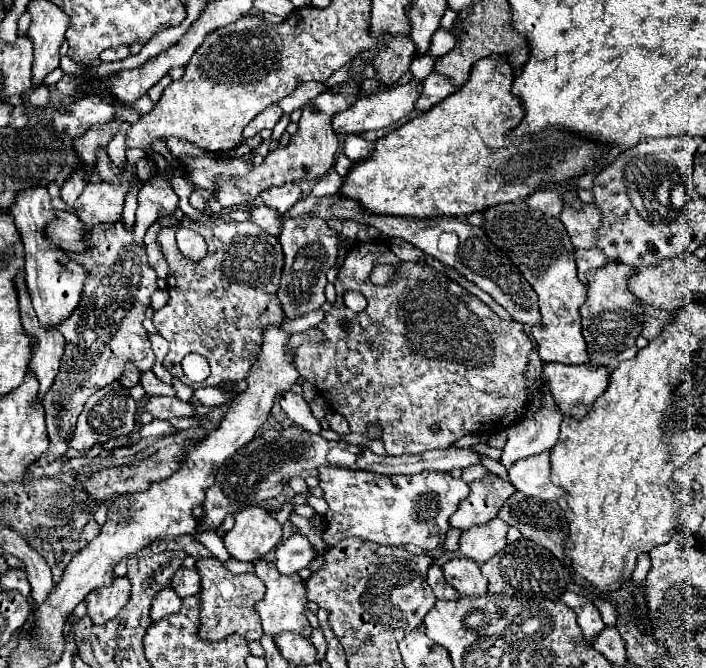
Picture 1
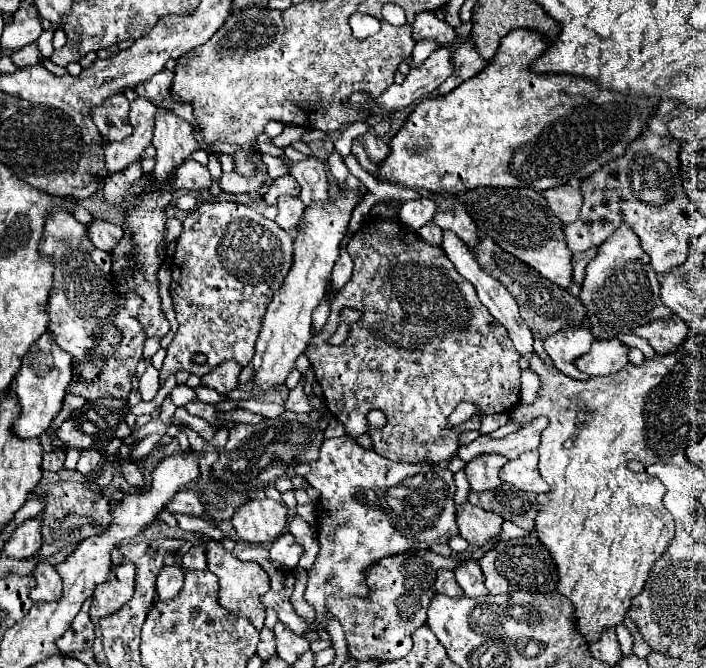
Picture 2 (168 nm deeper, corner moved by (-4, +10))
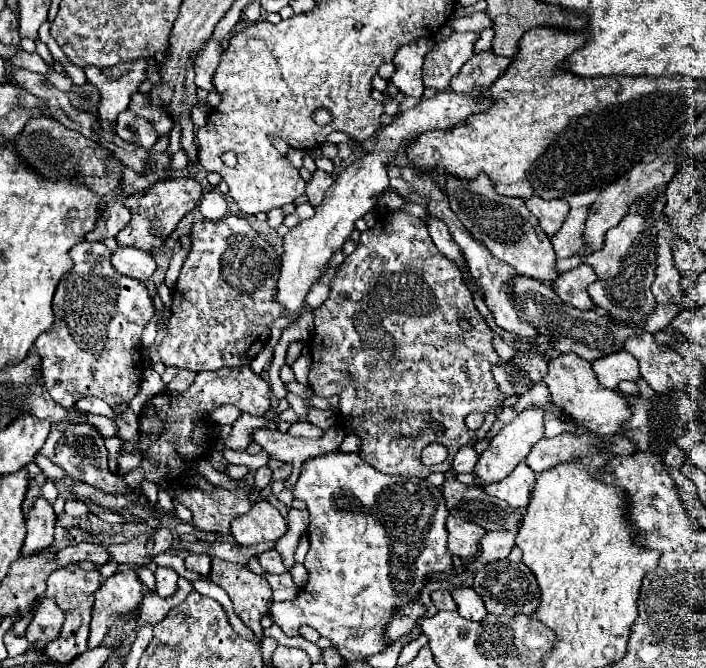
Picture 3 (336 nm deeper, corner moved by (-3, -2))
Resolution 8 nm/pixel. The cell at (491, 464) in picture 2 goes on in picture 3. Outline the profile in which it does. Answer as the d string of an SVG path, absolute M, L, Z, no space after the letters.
M529 406L523 412L519 412L519 416L509 422L487 446L487 450L483 452L483 456L479 458L477 466L475 466L475 476L479 478L479 484L489 484L489 482L497 482L501 478L505 478L509 472L513 472L513 468L525 460L525 456L529 454L529 450L533 448L533 444L537 444L537 440L543 438L543 418L545 418L545 410L539 406Z

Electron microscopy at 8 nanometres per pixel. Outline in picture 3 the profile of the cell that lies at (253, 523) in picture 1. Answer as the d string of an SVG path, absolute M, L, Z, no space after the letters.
M259 500L247 514L231 522L231 534L240 546L276 542L287 532L287 522L275 506Z

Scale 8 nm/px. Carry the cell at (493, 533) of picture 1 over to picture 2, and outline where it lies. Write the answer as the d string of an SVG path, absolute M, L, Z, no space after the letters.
M464 504L458 508L458 530L460 536L464 540L468 540L474 546L486 546L490 540L498 538L502 532L502 522L504 518L494 514L494 512L486 512L478 506L472 504Z

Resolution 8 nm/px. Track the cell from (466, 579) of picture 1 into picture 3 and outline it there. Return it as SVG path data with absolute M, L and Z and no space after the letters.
M471 588L455 590L453 600L457 602L457 612L467 620L483 620L483 616L487 614L481 596L477 596Z

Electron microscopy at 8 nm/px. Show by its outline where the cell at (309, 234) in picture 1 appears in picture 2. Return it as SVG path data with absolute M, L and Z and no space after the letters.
M306 158L302 162L290 160L290 174L298 180L302 192L300 200L308 208L314 200L324 200L328 196L328 176L326 166L318 158Z

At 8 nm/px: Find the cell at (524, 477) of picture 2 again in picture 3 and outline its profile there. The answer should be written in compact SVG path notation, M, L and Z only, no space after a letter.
M521 462L507 478L485 484L483 490L489 496L505 500L511 508L525 508L529 504L529 492L535 484L535 476L537 474L533 474L531 468L525 462Z

